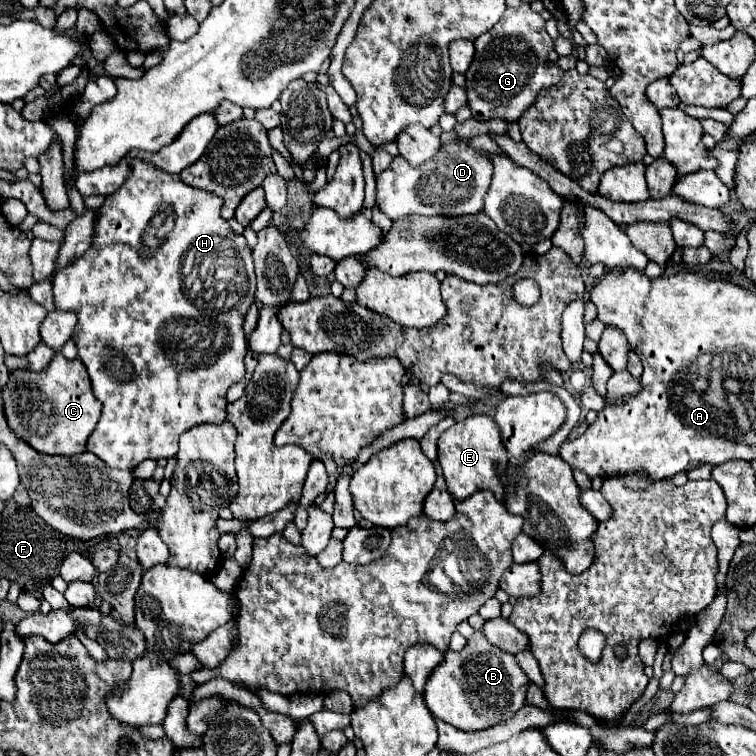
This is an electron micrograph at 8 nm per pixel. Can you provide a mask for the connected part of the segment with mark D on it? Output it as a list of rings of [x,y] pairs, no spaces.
[[[462,142],[440,146],[434,160],[420,166],[410,166],[402,156],[394,156],[392,164],[376,176],[376,206],[390,220],[406,214],[464,216],[482,212],[482,200],[490,186],[490,164],[484,156],[486,152],[468,148]]]

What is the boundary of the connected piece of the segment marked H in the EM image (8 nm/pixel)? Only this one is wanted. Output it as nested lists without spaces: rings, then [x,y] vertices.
[[[134,160],[134,176],[130,176],[130,180],[126,180],[126,184],[118,188],[118,192],[106,196],[104,206],[98,210],[98,228],[94,230],[94,244],[90,252],[86,252],[72,264],[64,266],[52,280],[56,310],[74,310],[78,314],[78,326],[74,330],[72,340],[76,342],[78,356],[88,370],[92,392],[96,400],[102,404],[102,416],[94,432],[88,436],[86,450],[94,452],[110,468],[132,472],[140,462],[148,458],[152,460],[174,458],[178,454],[178,438],[182,432],[204,422],[220,424],[226,418],[226,390],[232,384],[240,382],[246,374],[244,356],[248,344],[242,326],[248,308],[254,304],[254,292],[256,292],[252,250],[248,248],[244,236],[232,232],[230,224],[220,216],[220,208],[222,208],[220,196],[214,196],[198,188],[190,188],[180,180],[174,180],[170,174],[158,172],[158,168],[154,168],[152,164]]]

